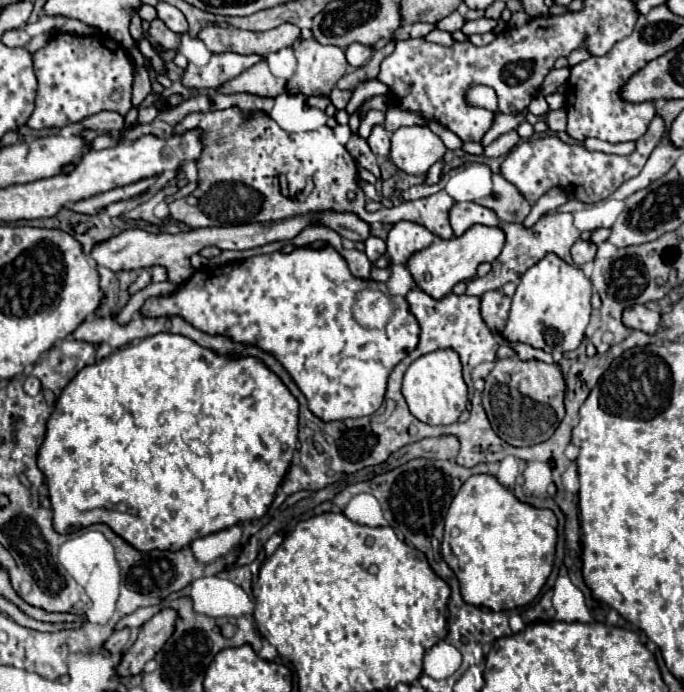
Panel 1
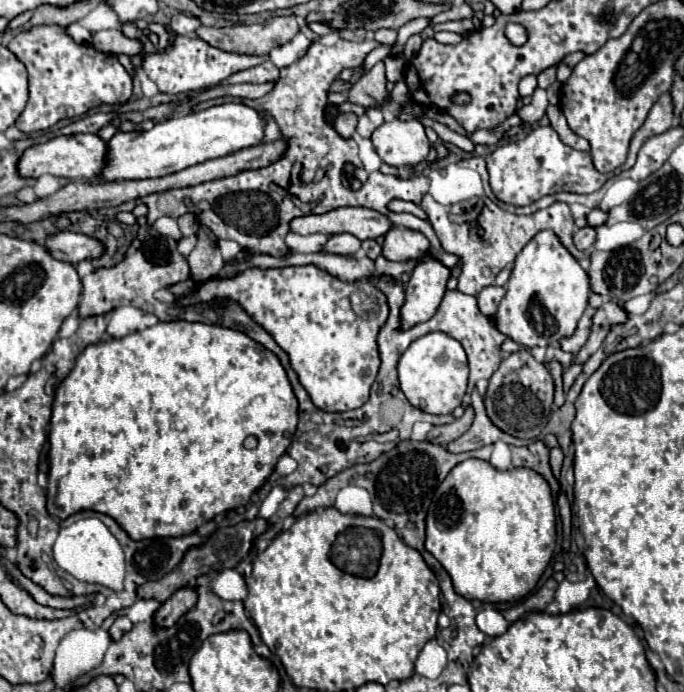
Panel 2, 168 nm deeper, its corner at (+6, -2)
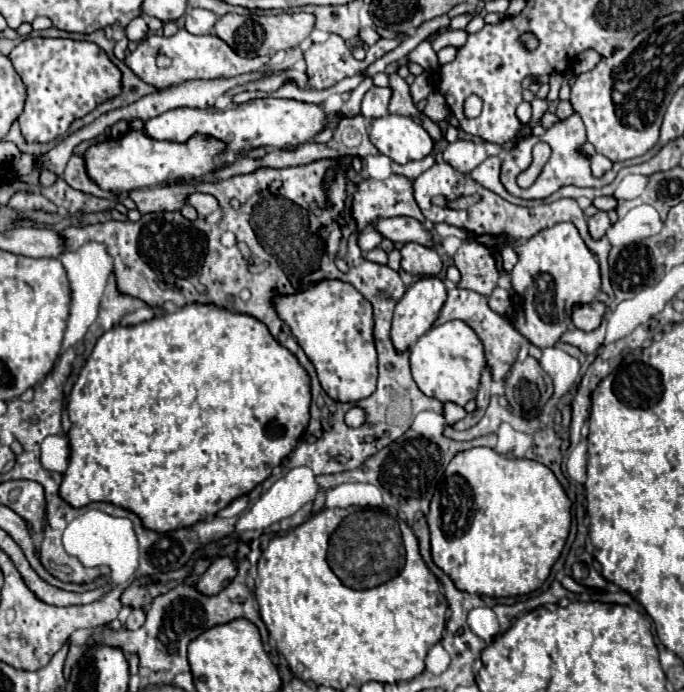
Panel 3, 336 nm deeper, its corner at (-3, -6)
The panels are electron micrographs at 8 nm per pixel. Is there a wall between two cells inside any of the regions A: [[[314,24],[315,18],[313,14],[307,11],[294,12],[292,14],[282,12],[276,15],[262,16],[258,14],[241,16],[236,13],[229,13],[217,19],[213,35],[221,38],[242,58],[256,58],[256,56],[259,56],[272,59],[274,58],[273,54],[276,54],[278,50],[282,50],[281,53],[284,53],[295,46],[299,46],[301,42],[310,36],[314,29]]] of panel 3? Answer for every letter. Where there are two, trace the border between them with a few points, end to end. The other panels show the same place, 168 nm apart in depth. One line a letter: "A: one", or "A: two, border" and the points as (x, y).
A: one

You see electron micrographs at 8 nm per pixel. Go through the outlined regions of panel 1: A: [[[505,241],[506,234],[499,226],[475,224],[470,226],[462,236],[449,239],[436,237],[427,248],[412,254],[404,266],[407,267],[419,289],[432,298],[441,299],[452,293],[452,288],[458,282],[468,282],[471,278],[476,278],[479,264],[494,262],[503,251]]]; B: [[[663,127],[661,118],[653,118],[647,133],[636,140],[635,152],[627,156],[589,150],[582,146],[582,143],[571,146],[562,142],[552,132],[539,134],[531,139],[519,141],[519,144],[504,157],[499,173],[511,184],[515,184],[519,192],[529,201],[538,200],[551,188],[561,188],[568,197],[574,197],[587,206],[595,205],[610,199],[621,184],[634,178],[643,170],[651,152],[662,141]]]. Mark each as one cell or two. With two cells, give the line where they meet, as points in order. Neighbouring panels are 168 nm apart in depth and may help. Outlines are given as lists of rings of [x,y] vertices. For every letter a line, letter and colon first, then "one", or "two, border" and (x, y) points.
A: one
B: one

